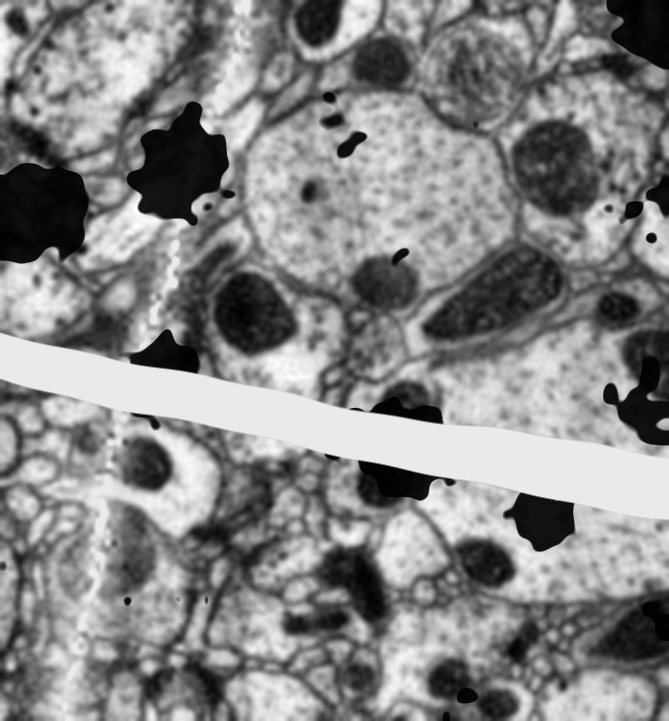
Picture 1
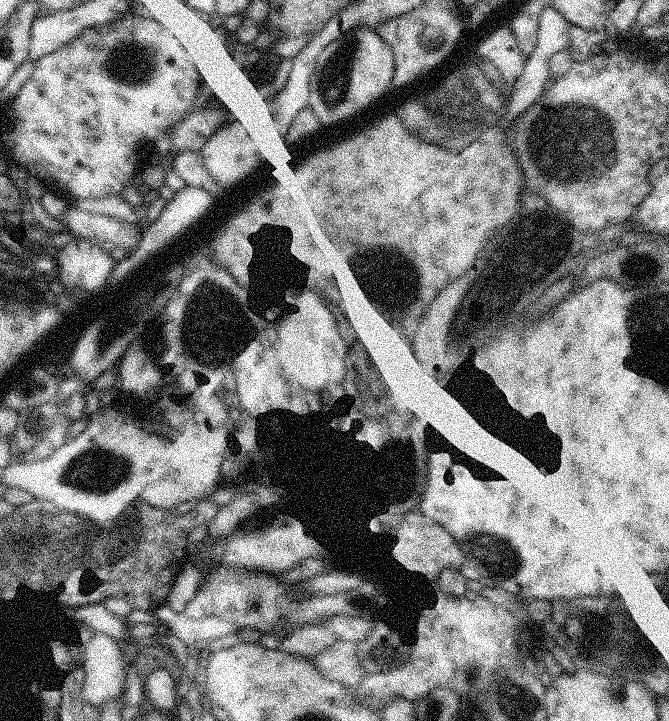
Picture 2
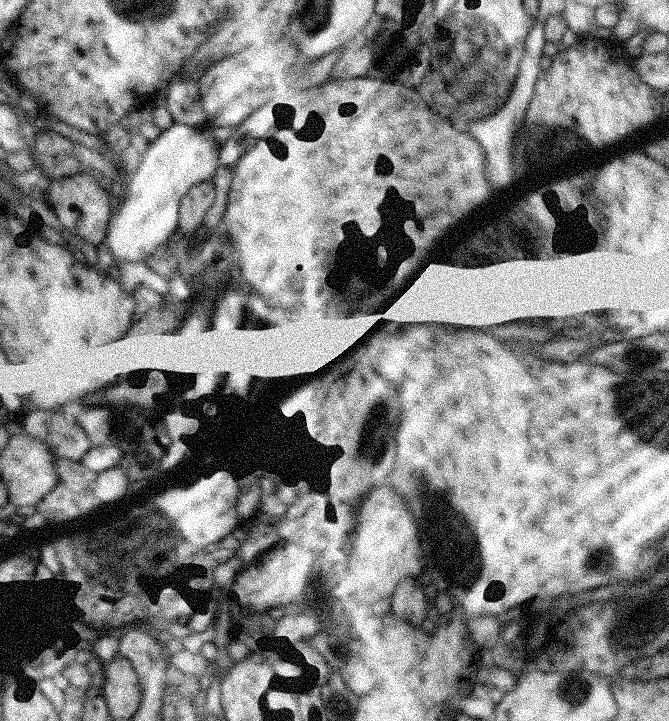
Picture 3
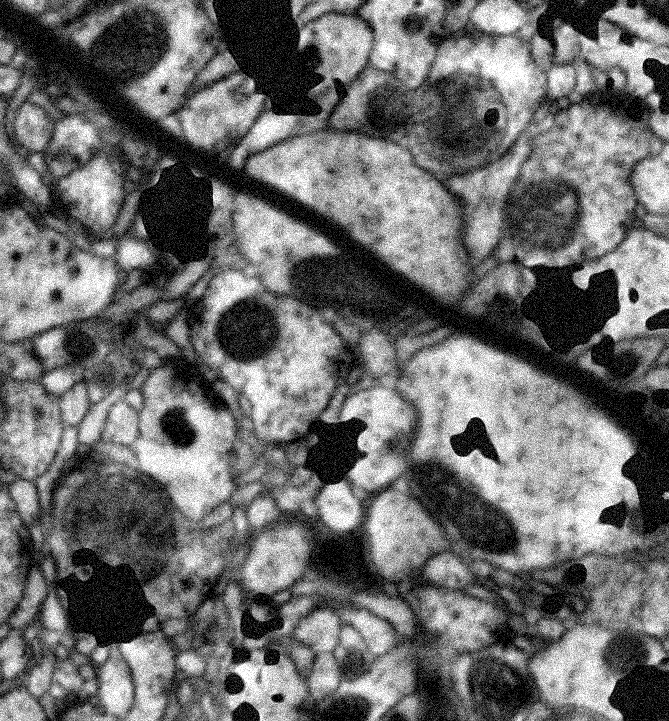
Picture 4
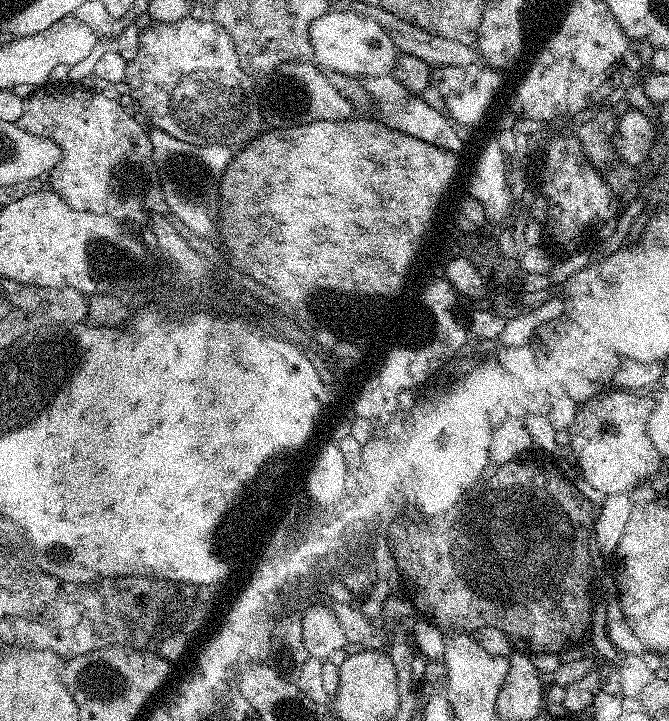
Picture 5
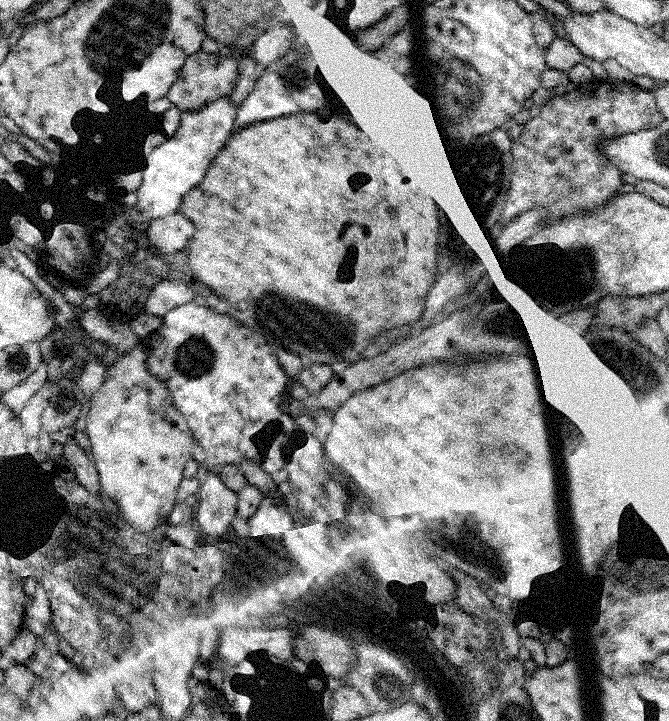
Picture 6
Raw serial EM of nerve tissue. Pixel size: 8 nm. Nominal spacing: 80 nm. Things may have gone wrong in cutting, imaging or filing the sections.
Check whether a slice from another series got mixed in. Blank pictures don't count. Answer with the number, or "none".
none

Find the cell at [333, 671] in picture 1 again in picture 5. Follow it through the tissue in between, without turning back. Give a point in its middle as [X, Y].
[310, 682]

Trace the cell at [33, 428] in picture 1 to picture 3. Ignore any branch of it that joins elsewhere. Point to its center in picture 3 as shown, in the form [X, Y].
[65, 437]

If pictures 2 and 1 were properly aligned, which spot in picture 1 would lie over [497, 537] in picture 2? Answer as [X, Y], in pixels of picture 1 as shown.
[485, 542]

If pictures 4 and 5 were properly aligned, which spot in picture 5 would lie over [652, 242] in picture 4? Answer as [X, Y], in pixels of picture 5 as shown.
[31, 204]

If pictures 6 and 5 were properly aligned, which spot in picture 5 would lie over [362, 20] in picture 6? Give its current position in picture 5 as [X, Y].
[340, 58]

